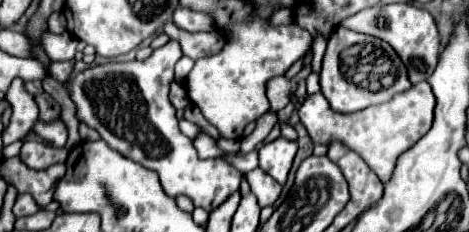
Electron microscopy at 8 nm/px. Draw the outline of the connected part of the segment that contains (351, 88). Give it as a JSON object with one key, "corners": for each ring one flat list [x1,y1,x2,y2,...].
{"corners":[[345,26,333,30,321,68,321,92,335,112,349,114,373,104,383,104,411,88,407,70,397,52,383,40,353,32]]}

